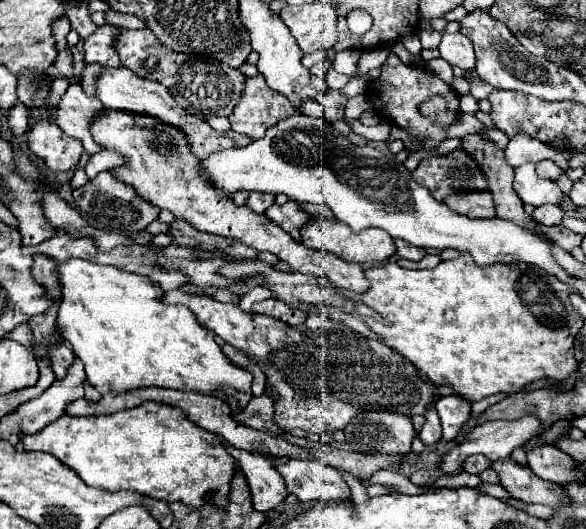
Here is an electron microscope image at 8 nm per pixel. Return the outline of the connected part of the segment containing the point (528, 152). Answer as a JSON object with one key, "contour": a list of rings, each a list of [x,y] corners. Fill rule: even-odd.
{"contour":[[[516,134],[504,151],[506,162],[512,168],[518,168],[520,164],[526,162],[540,162],[540,160],[552,160],[556,166],[560,166],[562,170],[568,170],[568,160],[570,160],[570,152],[564,150],[556,150],[544,144],[536,144],[536,140],[532,140],[530,136],[520,136]]]}

